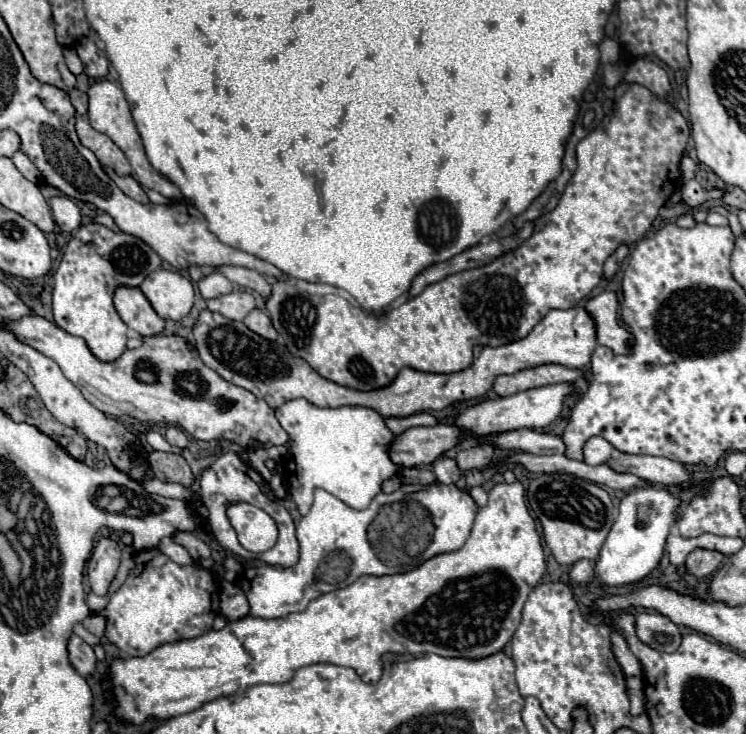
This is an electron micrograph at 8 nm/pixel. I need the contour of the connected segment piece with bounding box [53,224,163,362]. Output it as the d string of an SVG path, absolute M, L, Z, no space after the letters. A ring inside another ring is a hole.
M85 224L79 228L79 232L71 238L71 242L67 244L67 250L63 254L63 260L55 272L55 286L53 286L53 316L55 316L55 324L61 326L63 330L67 330L73 336L81 336L87 340L87 346L93 350L93 354L97 354L97 358L101 358L103 362L111 362L113 358L119 358L125 352L125 342L127 342L127 326L125 322L119 318L115 306L113 306L113 294L119 286L139 287L141 282L155 270L159 270L163 266L161 256L153 250L149 250L149 246L131 234L125 232L115 232L107 226L101 224ZM111 262L137 262L137 274L127 274L121 272L121 268L116 268L119 264Z

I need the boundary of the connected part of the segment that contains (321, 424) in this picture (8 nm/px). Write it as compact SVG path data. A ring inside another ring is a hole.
M299 398L279 406L275 416L281 428L289 434L285 478L289 496L295 500L301 516L311 510L317 488L327 490L355 510L363 510L369 506L373 496L381 492L381 484L401 470L401 466L389 458L395 436L385 426L383 418L371 408L317 408Z

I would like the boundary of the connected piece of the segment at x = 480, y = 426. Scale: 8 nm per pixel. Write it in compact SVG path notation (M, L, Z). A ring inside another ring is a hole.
M571 382L561 384L549 384L541 388L533 388L527 392L519 392L507 398L495 398L485 400L473 408L467 408L463 414L457 416L457 426L469 426L469 430L477 430L477 434L497 434L505 430L519 430L519 428L545 428L553 420L559 418L563 410L565 398L575 390Z

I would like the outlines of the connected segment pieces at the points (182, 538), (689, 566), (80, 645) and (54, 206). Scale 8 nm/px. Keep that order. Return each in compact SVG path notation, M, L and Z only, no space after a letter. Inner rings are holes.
M175 532L173 540L177 544L181 544L191 554L191 558L197 562L211 556L211 548L195 532Z
M695 548L687 560L685 560L685 570L689 574L713 574L717 566L723 562L723 554L717 550L703 550Z
M75 634L69 640L69 660L75 666L75 670L85 678L93 676L97 670L97 658L93 648Z
M55 196L49 200L51 204L51 214L55 224L63 230L63 232L73 232L79 228L81 224L81 214L79 208L75 206L75 202L67 196Z

